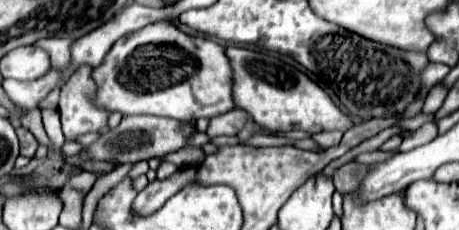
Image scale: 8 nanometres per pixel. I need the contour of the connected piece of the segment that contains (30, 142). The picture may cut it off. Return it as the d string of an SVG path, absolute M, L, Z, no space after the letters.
M16 128L16 134L18 134L18 140L20 140L20 154L26 156L26 158L32 158L36 148L38 148L36 138L32 136L32 132L28 132L24 128Z

